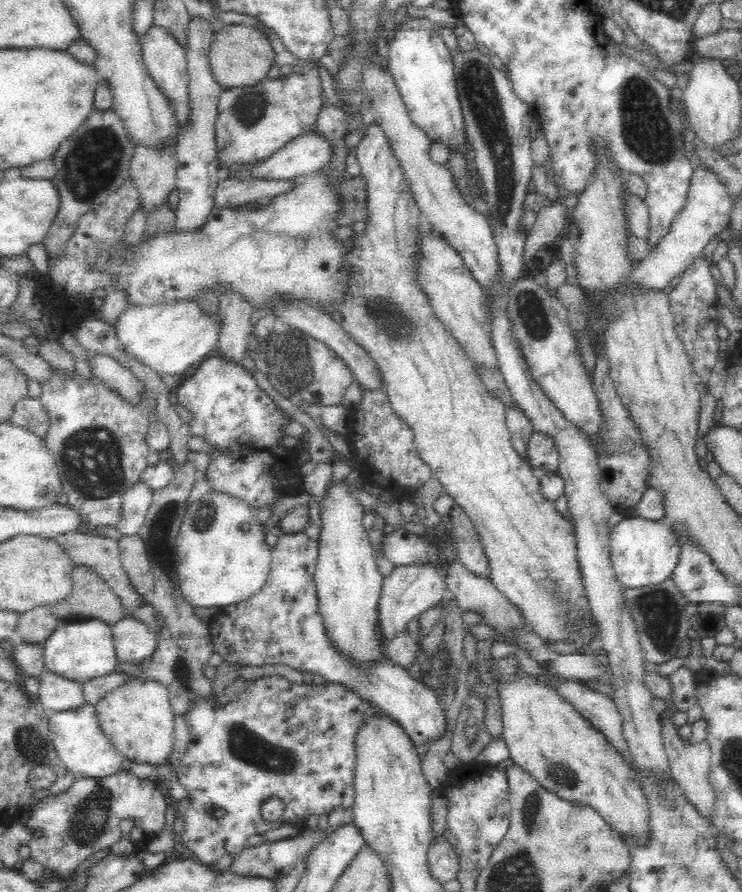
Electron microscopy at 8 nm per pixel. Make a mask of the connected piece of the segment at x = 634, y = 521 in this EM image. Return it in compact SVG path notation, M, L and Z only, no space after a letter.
M624 516L612 528L609 536L611 568L618 582L626 588L658 585L671 578L680 558L680 543L676 533L667 522Z

